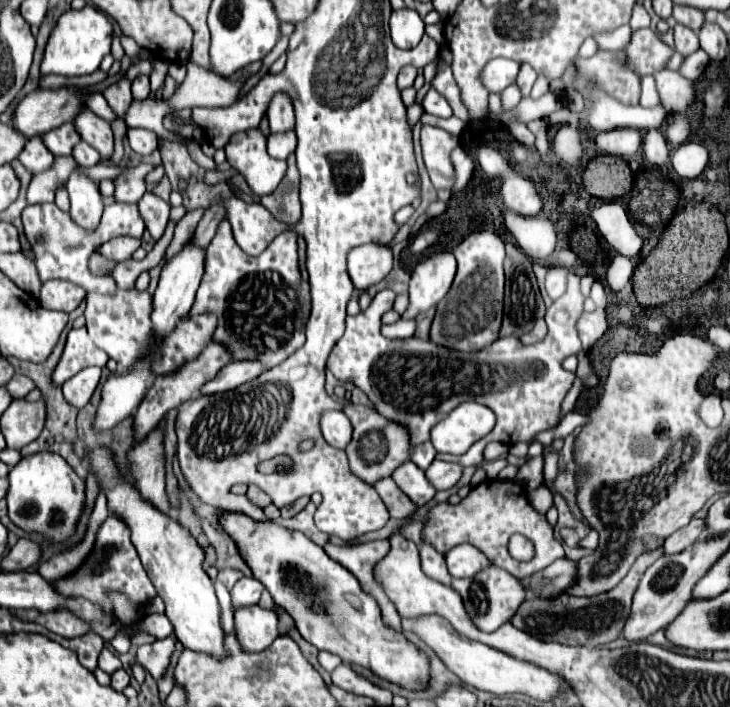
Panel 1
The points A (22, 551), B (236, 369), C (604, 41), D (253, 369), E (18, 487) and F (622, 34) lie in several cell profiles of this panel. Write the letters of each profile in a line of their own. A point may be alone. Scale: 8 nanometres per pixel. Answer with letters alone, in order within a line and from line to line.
A
B D
C F
E

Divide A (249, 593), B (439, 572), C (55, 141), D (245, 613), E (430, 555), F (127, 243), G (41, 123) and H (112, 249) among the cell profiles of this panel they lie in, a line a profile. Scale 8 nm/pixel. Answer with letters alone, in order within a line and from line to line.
A
B E
C
D
F H
G

